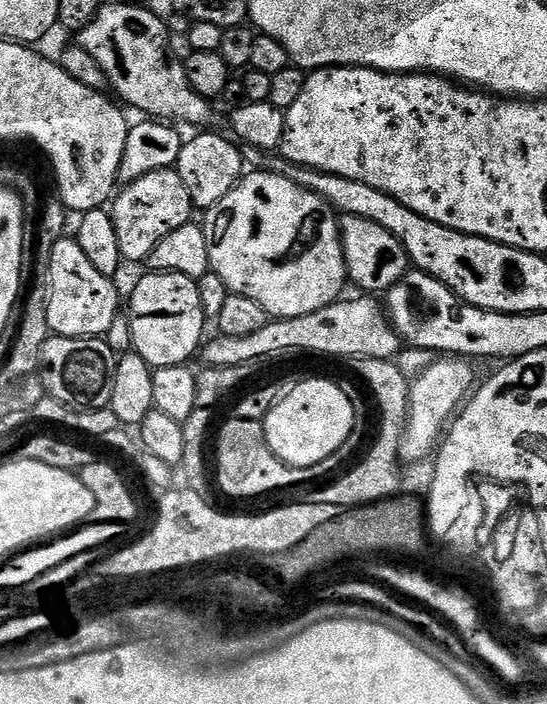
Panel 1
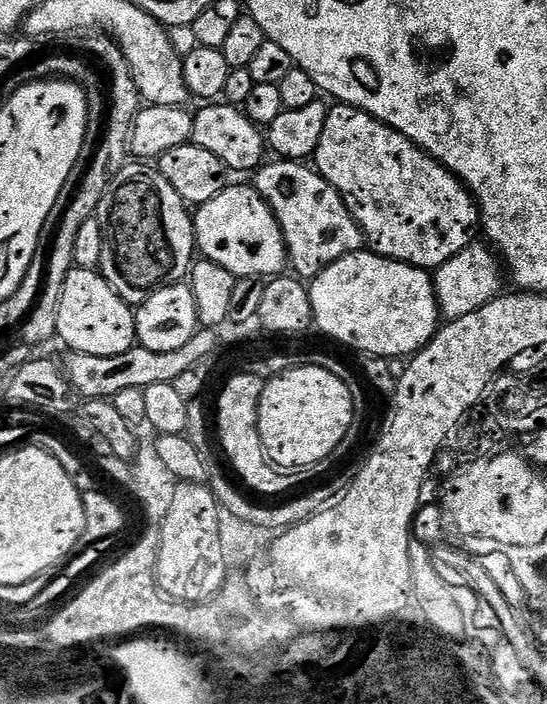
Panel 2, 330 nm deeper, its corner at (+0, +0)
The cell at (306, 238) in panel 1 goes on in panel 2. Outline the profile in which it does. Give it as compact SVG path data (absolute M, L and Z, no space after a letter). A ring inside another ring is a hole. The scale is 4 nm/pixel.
M235 184L224 188L222 194L210 198L210 202L195 209L197 249L207 259L233 272L237 278L281 275L288 264L288 248L272 207L257 194L255 187Z

